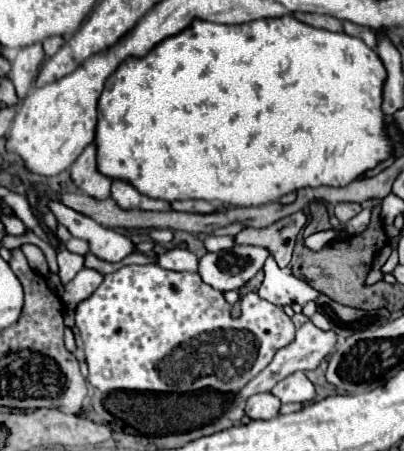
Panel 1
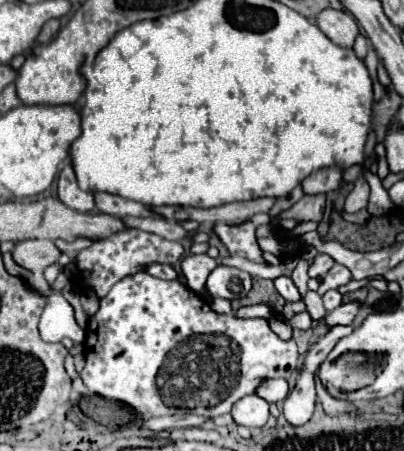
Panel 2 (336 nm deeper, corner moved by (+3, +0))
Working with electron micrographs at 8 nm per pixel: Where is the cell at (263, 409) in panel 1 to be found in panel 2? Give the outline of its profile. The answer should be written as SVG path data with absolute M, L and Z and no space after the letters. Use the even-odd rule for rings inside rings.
M246 395L232 407L234 421L244 427L264 427L268 415L268 403L258 395Z

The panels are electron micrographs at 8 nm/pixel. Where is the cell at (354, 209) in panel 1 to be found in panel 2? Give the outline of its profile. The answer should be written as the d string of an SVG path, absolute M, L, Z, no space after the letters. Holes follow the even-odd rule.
M358 177L356 183L354 183L354 189L346 197L344 211L346 213L356 213L356 211L364 209L368 205L368 197L370 197L370 187L368 187L368 183L366 183L364 177Z

